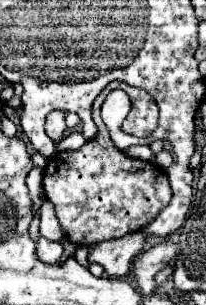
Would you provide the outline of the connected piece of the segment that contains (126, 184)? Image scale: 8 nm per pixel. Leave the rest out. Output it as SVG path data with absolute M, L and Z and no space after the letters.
M115 81L109 83L93 103L93 119L99 129L97 137L87 141L77 151L61 151L49 159L43 177L43 189L47 199L55 205L55 213L65 237L75 245L89 247L139 231L171 201L169 181L159 167L149 161L131 159L113 145L109 129L101 119L101 105L113 89L123 89L131 99L131 111L123 125L125 133L149 135L157 127L157 103L153 97L149 97L149 93L143 89Z

